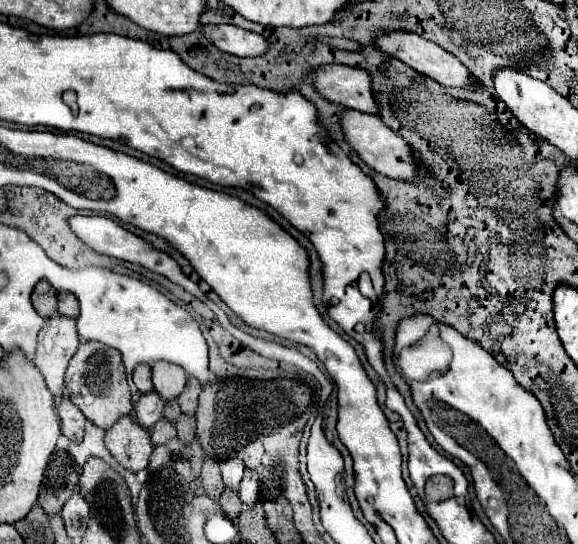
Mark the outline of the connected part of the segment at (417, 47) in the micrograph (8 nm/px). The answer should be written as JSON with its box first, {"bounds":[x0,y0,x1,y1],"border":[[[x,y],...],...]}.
{"bounds":[377,32,481,88],"border":[[[387,32],[387,34],[379,34],[377,36],[377,44],[381,50],[385,50],[387,54],[399,58],[401,62],[405,62],[407,66],[411,66],[413,70],[417,70],[419,74],[439,82],[445,88],[481,88],[479,80],[471,76],[471,72],[449,52],[445,52],[443,48],[439,48],[437,44],[417,36],[417,34],[409,34],[409,32]]]}

